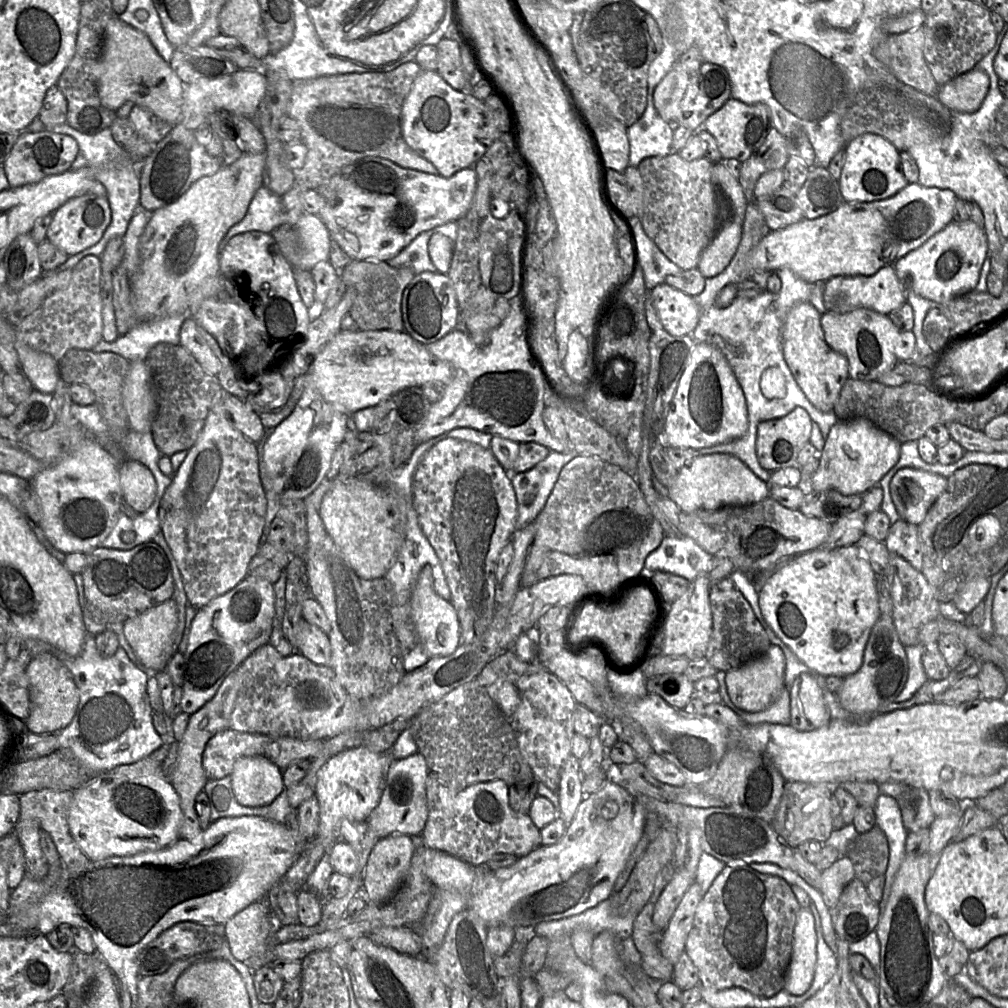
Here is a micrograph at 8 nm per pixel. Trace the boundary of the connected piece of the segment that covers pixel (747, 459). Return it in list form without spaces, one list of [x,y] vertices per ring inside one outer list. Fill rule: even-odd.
[[[752,200],[747,204],[741,240],[731,262],[718,275],[705,278],[703,291],[696,296],[692,296],[700,308],[700,315],[697,325],[691,333],[691,338],[695,343],[710,344],[724,355],[743,390],[748,413],[748,429],[743,436],[726,443],[698,449],[700,456],[714,453],[734,455],[759,479],[766,483],[769,481],[771,472],[766,471],[759,465],[755,451],[757,426],[760,422],[781,418],[794,408],[802,407],[808,412],[812,422],[819,426],[825,439],[829,434],[830,428],[838,421],[833,411],[822,412],[816,409],[796,383],[783,357],[782,326],[784,317],[780,320],[778,311],[773,304],[773,299],[766,299],[766,302],[753,303],[753,299],[751,299],[753,297],[740,298],[736,296],[726,307],[721,308],[715,305],[715,298],[723,287],[728,284],[737,285],[749,277],[749,256],[762,237],[770,231],[763,214],[754,200]],[[770,367],[778,368],[783,376],[786,395],[782,398],[768,399],[761,391],[761,375],[764,370]]]

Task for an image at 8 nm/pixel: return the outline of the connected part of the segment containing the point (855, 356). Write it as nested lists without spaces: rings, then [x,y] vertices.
[[[861,307],[847,313],[826,311],[821,314],[820,324],[828,346],[846,357],[849,378],[854,380],[877,381],[898,362],[916,357],[914,333],[899,330],[887,315],[872,309]]]

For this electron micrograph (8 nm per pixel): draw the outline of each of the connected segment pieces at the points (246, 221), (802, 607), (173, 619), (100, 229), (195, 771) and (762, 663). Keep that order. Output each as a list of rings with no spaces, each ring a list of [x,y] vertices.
[[[262,185],[252,198],[245,217],[233,225],[221,241],[221,248],[235,235],[249,231],[272,233],[284,224],[282,197]]]
[[[857,545],[818,548],[789,558],[775,571],[759,592],[759,606],[775,634],[805,665],[825,677],[845,678],[861,668],[869,635],[881,616],[876,581],[877,575]]]
[[[169,598],[159,605],[127,619],[123,624],[124,636],[139,662],[155,673],[165,671],[166,664],[173,655],[174,634],[177,627],[177,609],[174,600]]]
[[[86,192],[69,199],[52,214],[46,237],[50,243],[71,256],[95,245],[102,238],[111,218],[107,197]]]
[[[244,666],[230,673],[222,682],[216,694],[199,710],[190,715],[188,725],[180,741],[178,741],[178,756],[175,766],[169,774],[169,780],[175,788],[180,799],[182,822],[180,838],[192,839],[202,831],[195,809],[196,796],[201,792],[208,781],[203,768],[203,752],[207,742],[218,732],[229,729],[231,714],[240,689],[244,683]]]
[[[771,644],[762,655],[750,659],[740,667],[726,672],[727,692],[733,704],[746,712],[766,709],[777,697],[784,685],[786,658],[782,650]]]

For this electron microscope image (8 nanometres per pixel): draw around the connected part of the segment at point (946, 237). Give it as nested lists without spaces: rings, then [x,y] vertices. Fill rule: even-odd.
[[[951,221],[920,247],[911,250],[892,266],[907,289],[940,305],[975,290],[981,267],[988,255],[988,240],[983,226],[973,222]]]

